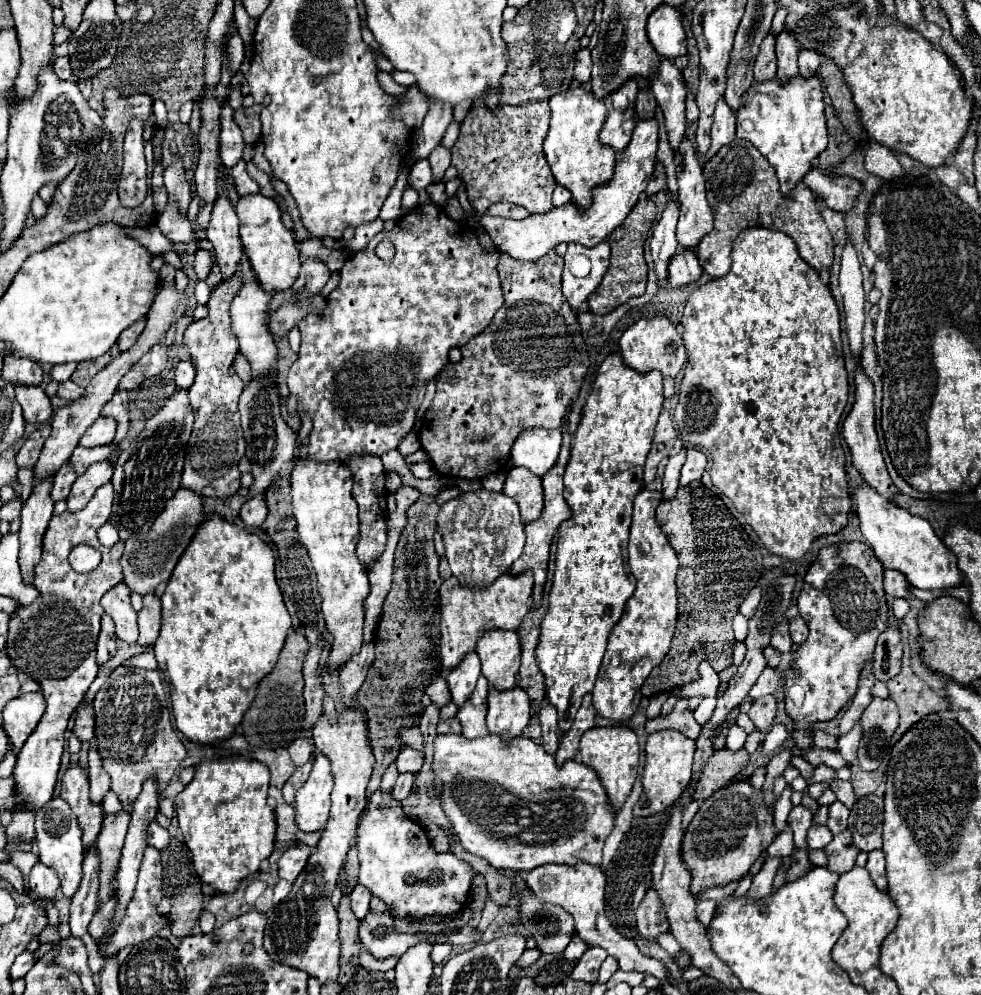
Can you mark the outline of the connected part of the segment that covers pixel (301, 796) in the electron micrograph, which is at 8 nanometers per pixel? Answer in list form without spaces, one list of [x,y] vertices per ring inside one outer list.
[[[318,754],[314,758],[314,768],[310,778],[296,794],[296,824],[304,832],[322,830],[330,812],[330,792],[332,792],[332,764],[328,758]]]

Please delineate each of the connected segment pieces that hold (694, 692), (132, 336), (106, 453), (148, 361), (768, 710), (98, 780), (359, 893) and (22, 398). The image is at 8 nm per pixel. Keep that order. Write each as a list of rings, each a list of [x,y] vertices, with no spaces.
[[[702,662],[700,666],[704,666],[704,674],[700,676],[700,680],[672,690],[674,696],[684,696],[684,698],[692,698],[692,696],[718,696],[718,686],[720,686],[718,672],[708,662]]]
[[[144,318],[144,320],[138,320],[136,324],[132,324],[130,328],[126,328],[126,330],[120,334],[118,344],[120,344],[120,350],[122,350],[122,352],[124,352],[124,350],[128,350],[128,348],[138,340],[140,332],[144,330],[144,324],[146,324],[146,318]]]
[[[78,446],[78,448],[72,452],[72,456],[70,456],[70,464],[72,464],[76,476],[80,476],[80,474],[84,474],[84,472],[88,470],[90,464],[108,460],[108,458],[112,456],[112,452],[114,452],[112,446],[98,446],[98,448],[92,448],[92,450]]]
[[[152,346],[140,362],[136,362],[128,372],[126,376],[122,378],[122,382],[118,384],[118,390],[134,390],[138,388],[146,378],[152,378],[156,374],[160,374],[164,368],[166,368],[166,362],[168,362],[168,356],[164,352],[162,346]]]
[[[762,696],[760,700],[752,702],[752,708],[748,710],[748,716],[760,730],[768,730],[774,722],[776,710],[778,710],[776,696]]]
[[[90,748],[90,756],[88,756],[88,778],[90,778],[90,794],[92,794],[92,802],[102,804],[104,796],[110,790],[110,776],[104,772],[102,762],[100,762],[100,754],[96,752],[96,748]]]
[[[356,884],[352,894],[350,894],[350,904],[352,904],[352,912],[356,914],[358,920],[362,920],[368,914],[368,902],[370,902],[372,894],[368,888],[364,888],[362,884]]]
[[[16,388],[16,400],[24,410],[24,418],[30,424],[42,424],[52,418],[52,404],[42,388]]]

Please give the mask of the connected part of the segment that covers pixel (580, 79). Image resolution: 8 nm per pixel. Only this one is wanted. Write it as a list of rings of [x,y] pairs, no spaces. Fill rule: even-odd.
[[[580,48],[574,56],[576,60],[576,70],[574,70],[574,80],[578,84],[586,84],[590,80],[590,72],[592,72],[592,58],[590,58],[590,50],[588,48]]]

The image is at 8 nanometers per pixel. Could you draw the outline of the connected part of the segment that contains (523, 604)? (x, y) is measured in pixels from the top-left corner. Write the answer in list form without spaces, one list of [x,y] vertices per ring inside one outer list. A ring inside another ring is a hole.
[[[500,576],[492,586],[484,590],[468,590],[458,584],[458,580],[448,578],[440,586],[440,660],[444,670],[454,670],[468,652],[476,650],[478,640],[492,630],[518,630],[522,618],[532,606],[532,576]]]

